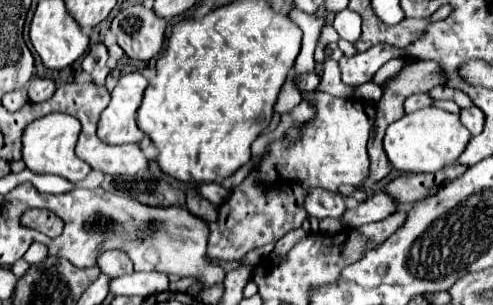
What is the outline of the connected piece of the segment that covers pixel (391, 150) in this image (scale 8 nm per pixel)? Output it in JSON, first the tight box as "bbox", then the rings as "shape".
{"bbox":[384,108,470,172],"shape":[[[424,108],[396,120],[384,136],[384,150],[390,164],[400,172],[436,172],[452,164],[466,148],[470,140],[468,128],[462,126],[458,114],[450,114],[440,108]]]}

